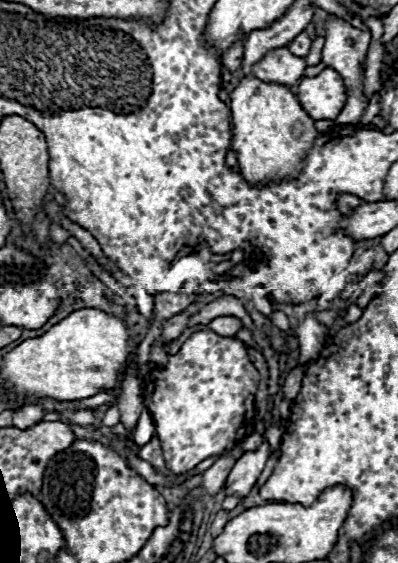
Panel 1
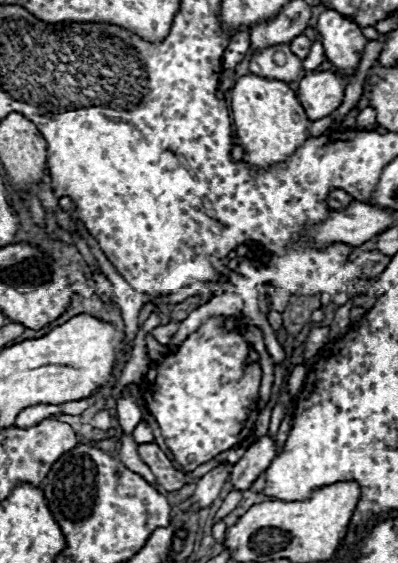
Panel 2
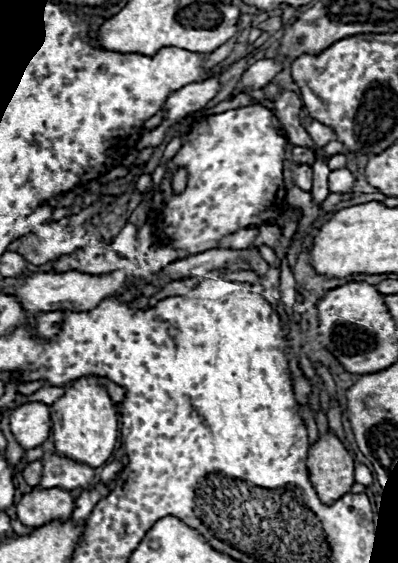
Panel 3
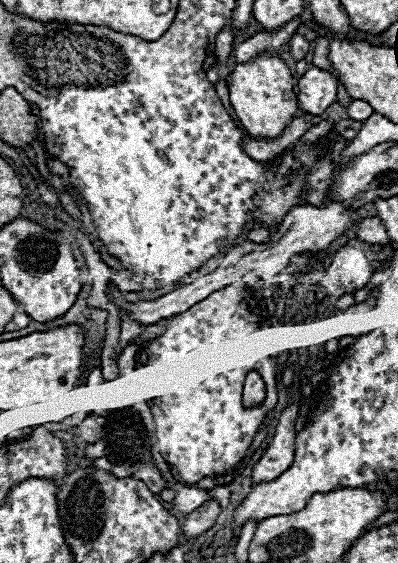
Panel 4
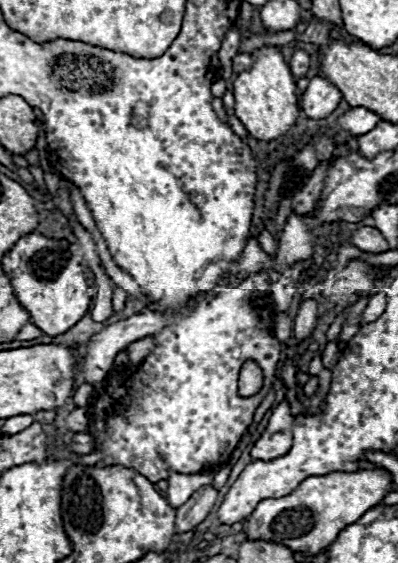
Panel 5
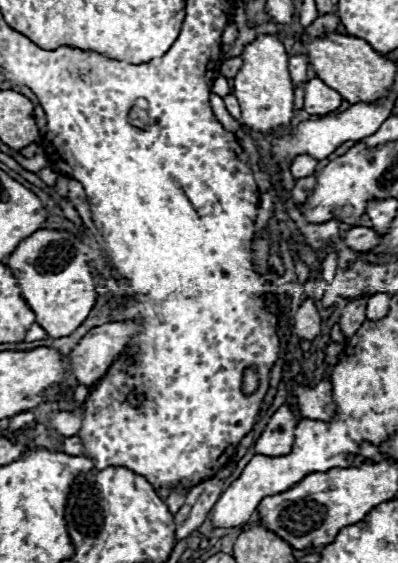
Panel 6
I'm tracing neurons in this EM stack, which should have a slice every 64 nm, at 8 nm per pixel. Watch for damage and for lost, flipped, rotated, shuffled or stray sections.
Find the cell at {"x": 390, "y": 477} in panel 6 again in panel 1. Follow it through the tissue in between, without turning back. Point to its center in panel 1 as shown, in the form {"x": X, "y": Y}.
{"x": 287, "y": 534}

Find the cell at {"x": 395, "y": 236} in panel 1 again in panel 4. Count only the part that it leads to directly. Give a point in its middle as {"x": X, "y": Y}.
{"x": 371, "y": 230}

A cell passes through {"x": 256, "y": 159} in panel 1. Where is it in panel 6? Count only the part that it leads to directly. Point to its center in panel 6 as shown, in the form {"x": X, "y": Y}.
{"x": 263, "y": 87}

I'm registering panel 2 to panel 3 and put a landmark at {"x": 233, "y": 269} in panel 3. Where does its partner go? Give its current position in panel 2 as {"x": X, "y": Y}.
{"x": 170, "y": 303}

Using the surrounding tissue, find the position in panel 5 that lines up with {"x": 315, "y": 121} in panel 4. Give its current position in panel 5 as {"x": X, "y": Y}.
{"x": 318, "y": 130}

